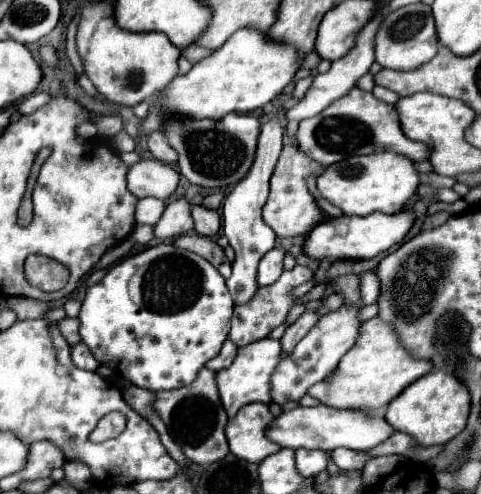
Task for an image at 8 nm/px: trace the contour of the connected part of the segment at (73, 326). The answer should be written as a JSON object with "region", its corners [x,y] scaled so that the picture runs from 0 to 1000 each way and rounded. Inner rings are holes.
{"region":[[[139,642],[139,646],[123,650],[119,662],[127,666],[135,690],[139,690],[148,702],[156,702],[160,694],[168,694],[168,682],[164,682],[164,646],[143,646],[143,642]]]}

